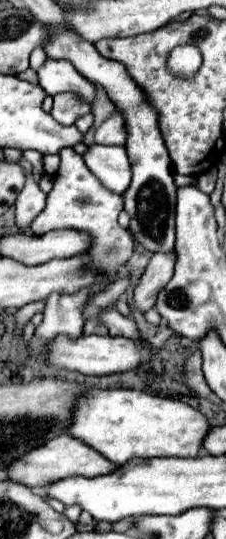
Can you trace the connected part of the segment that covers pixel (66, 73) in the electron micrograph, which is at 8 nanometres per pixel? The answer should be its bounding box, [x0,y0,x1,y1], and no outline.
[39,59,95,103]

